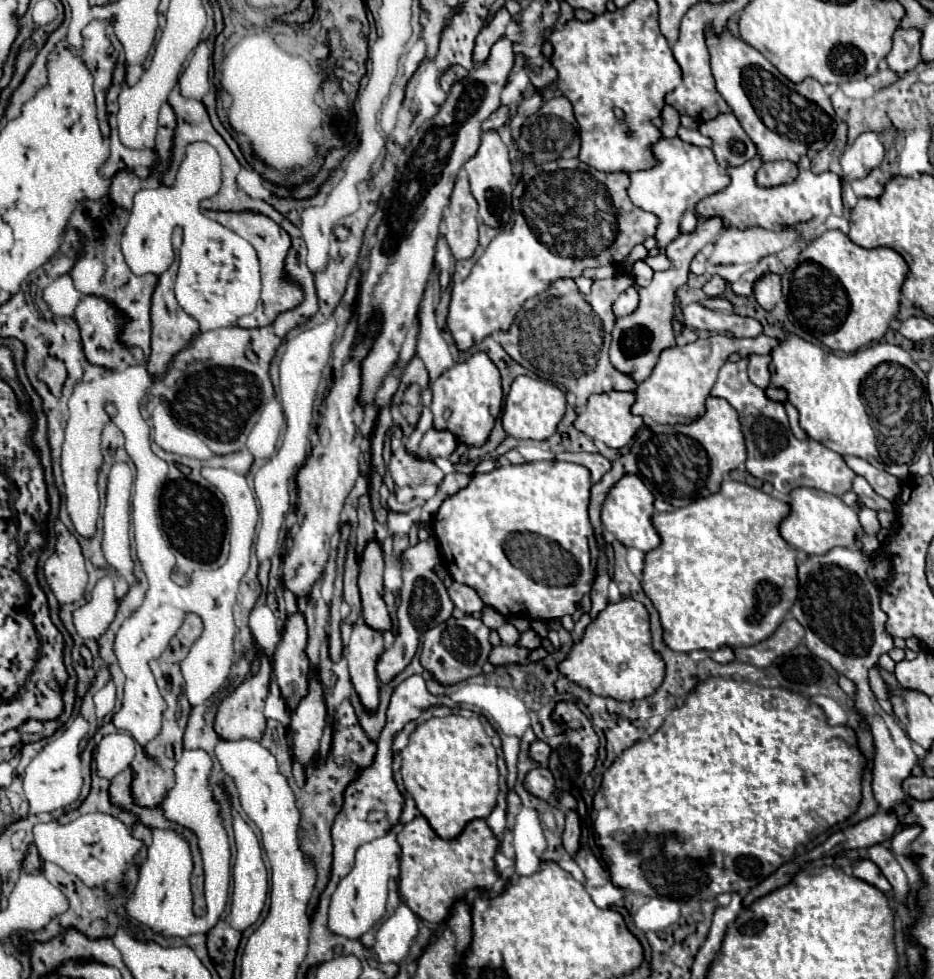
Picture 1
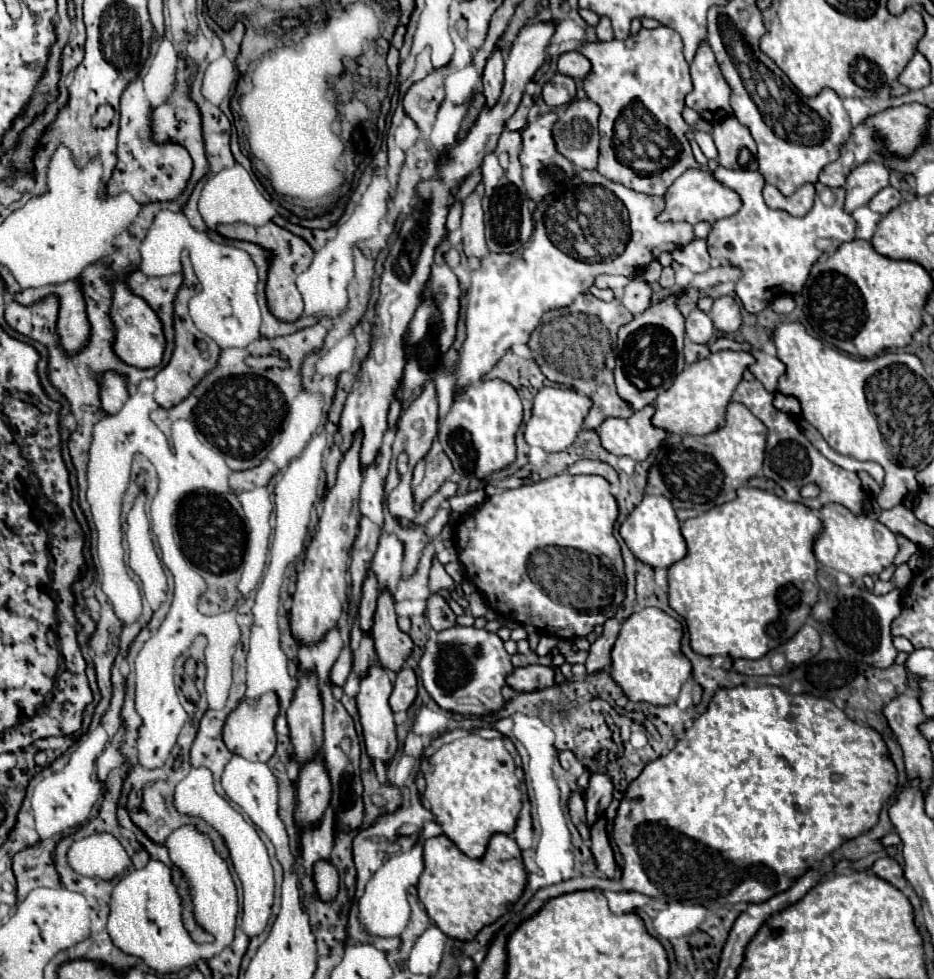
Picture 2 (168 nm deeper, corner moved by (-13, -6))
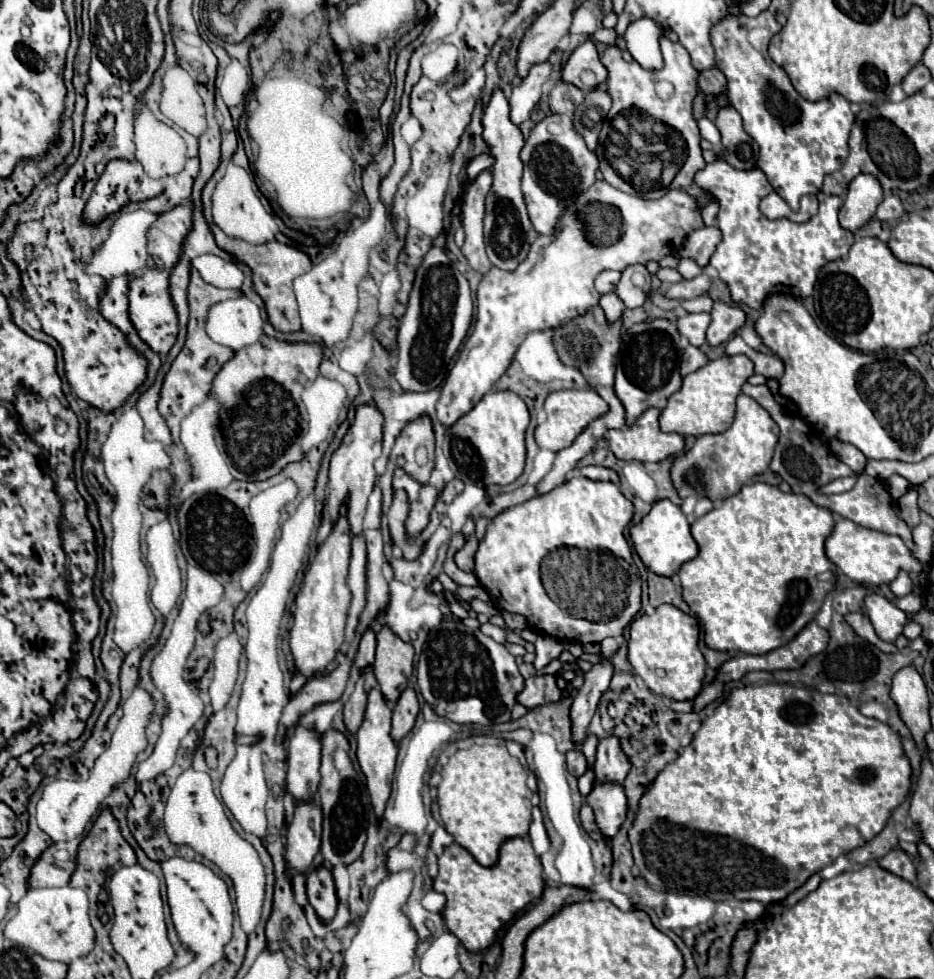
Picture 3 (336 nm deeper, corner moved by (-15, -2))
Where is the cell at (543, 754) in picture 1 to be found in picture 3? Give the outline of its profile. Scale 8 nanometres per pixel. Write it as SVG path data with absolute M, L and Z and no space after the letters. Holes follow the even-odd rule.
M572 749L572 751L566 753L566 763L568 763L568 771L574 777L582 777L586 773L586 769L588 769L586 757L576 757L576 749Z

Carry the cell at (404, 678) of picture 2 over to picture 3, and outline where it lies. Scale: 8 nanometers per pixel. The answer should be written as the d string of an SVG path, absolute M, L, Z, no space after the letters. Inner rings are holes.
M406 689L402 693L402 697L398 699L398 703L394 705L394 717L392 717L392 739L394 743L400 743L400 739L404 739L408 735L408 731L414 727L416 723L416 715L418 715L420 707L418 707L418 699L414 689Z

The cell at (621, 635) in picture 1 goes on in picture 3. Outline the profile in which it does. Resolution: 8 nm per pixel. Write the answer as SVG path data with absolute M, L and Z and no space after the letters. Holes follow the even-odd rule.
M660 605L654 615L642 615L630 625L628 659L648 689L674 701L692 701L704 685L706 659L698 647L700 627L694 617L674 605Z

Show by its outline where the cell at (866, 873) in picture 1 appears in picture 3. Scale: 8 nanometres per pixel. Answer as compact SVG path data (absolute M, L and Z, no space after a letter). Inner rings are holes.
M892 849L890 853L886 853L882 859L880 859L880 867L884 867L886 871L910 881L910 883L916 883L916 863L902 851L902 849Z

